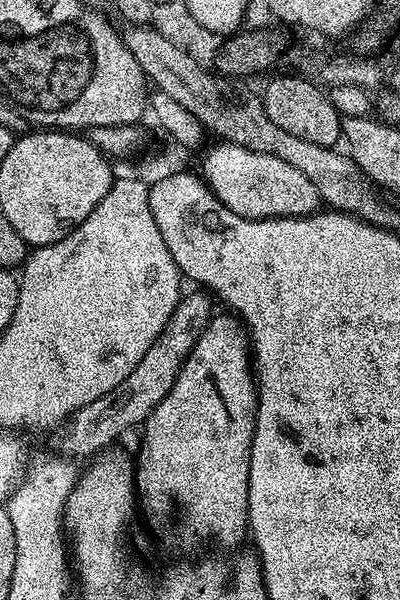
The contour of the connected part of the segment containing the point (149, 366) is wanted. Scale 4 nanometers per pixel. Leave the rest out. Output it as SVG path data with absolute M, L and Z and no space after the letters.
M187 291L179 300L176 310L172 310L172 318L168 318L164 330L158 335L156 342L152 342L148 354L140 358L140 366L136 366L136 370L132 370L132 374L128 374L128 378L124 378L124 382L116 386L116 390L112 390L104 398L96 398L96 402L88 402L88 406L81 408L66 421L61 429L63 453L74 458L97 457L129 428L134 428L137 424L138 427L145 425L152 410L156 410L156 406L164 402L168 390L172 390L172 382L176 382L176 374L180 374L180 366L184 366L192 346L196 346L212 315L211 297L205 291L194 291L198 292Z

